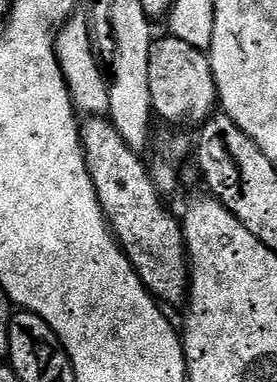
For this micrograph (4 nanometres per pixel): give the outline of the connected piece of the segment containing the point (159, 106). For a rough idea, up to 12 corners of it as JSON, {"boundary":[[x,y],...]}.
{"boundary":[[150,48],[155,117],[203,124],[218,106],[208,55]]}

